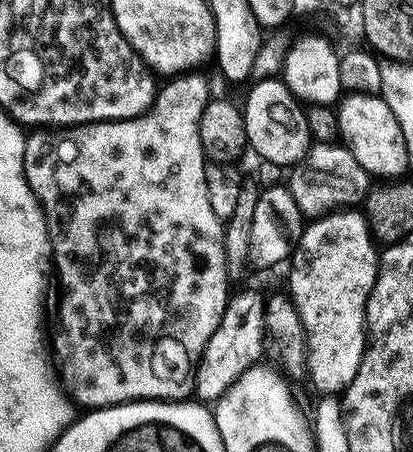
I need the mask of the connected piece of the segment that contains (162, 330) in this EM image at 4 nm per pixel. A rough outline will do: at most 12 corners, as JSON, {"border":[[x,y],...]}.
{"border":[[201,72],[25,139],[78,407],[180,402],[231,297]]}

